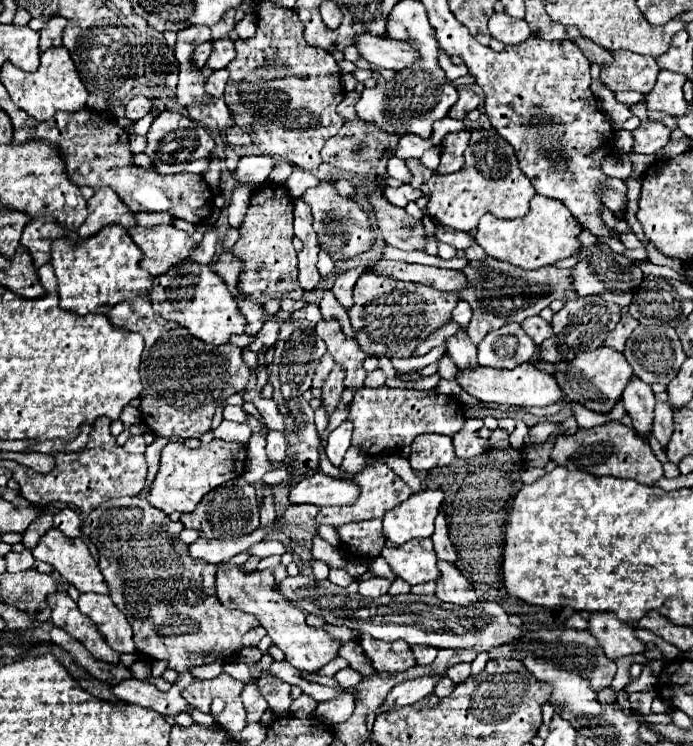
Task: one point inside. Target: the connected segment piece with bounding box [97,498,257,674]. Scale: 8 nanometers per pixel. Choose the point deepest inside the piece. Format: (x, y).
(179, 620)

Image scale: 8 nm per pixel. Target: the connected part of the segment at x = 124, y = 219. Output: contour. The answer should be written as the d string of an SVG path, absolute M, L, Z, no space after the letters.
M111 188L95 190L95 194L87 200L87 210L89 210L89 216L77 230L81 238L89 238L95 232L99 232L103 226L115 224L115 222L125 228L137 226L135 212L127 210L127 204Z

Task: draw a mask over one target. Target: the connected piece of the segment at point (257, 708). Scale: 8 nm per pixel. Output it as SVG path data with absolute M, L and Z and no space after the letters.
M251 680L251 684L245 684L245 688L241 692L241 700L243 700L245 710L247 710L247 720L259 722L261 714L267 710L267 702L257 686L257 680Z

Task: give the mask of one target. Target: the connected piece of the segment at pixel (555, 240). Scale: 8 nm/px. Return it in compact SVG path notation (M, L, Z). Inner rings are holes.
M535 194L529 212L523 218L499 220L493 214L485 214L479 220L475 240L491 258L515 264L525 270L535 270L541 266L551 266L561 258L573 256L573 252L581 246L579 232L579 220L567 210L567 206L563 206L563 202Z

